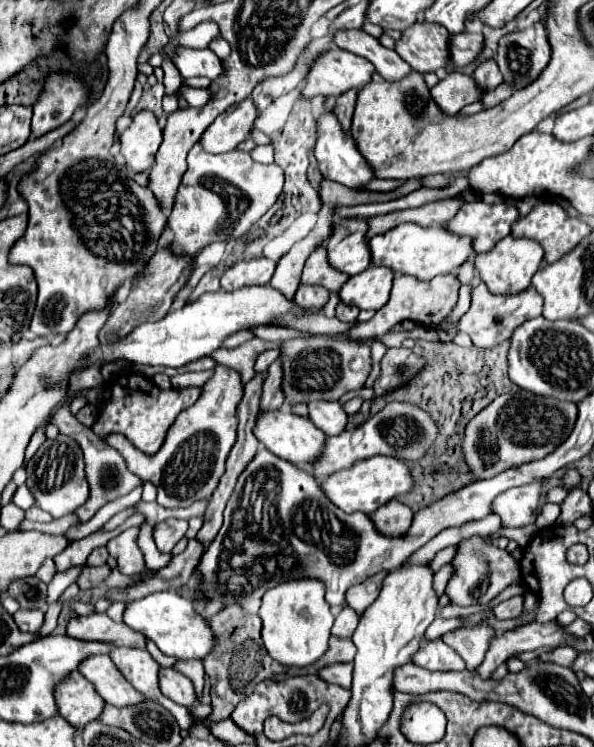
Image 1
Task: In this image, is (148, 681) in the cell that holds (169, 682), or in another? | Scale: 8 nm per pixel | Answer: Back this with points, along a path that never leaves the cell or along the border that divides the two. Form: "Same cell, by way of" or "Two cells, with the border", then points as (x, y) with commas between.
Two cells, with the border (161, 668), (159, 672), (159, 686), (161, 692), (166, 697), (169, 697), (172, 701), (175, 701), (177, 704), (180, 704), (188, 708)

